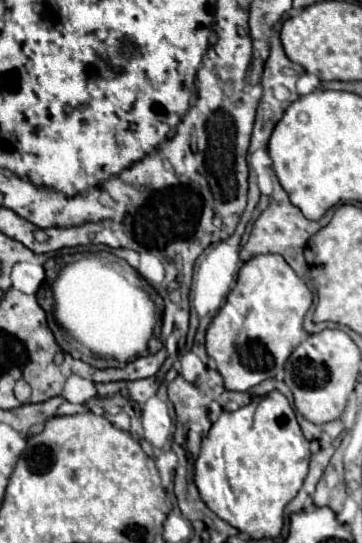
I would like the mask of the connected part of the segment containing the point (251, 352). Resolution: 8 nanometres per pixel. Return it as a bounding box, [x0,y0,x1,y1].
[207,254,313,392]

